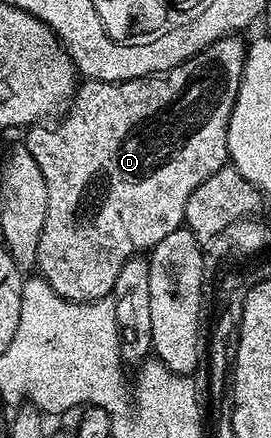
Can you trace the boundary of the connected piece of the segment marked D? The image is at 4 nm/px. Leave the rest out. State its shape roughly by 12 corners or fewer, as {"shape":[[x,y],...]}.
{"shape":[[247,48],[82,80],[23,142],[35,269],[108,298],[229,161]]}

